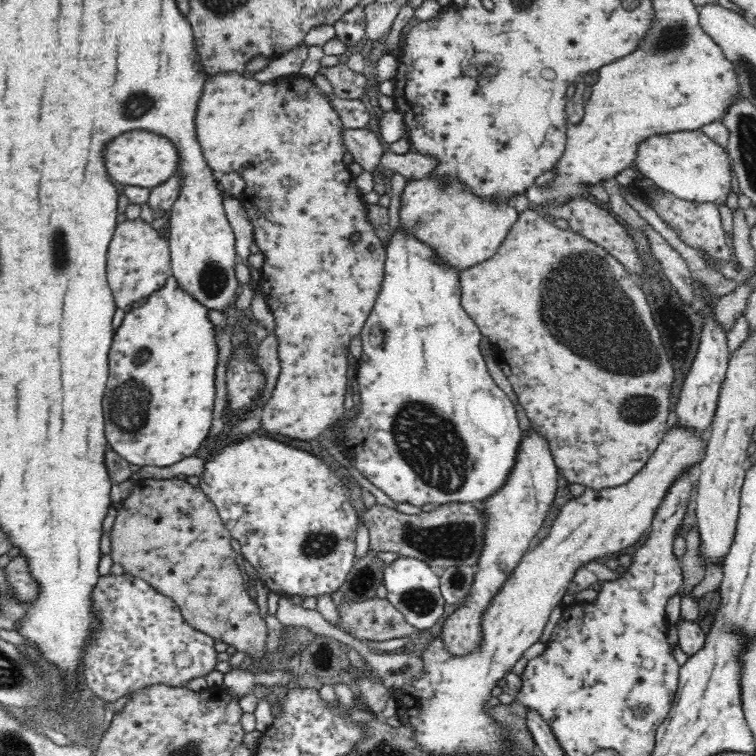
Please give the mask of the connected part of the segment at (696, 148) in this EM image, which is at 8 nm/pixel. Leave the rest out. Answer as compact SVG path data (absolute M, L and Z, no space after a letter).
M696 130L693 133L664 134L642 141L635 163L638 170L663 192L683 201L719 207L726 204L736 183L730 160L726 148L716 144L703 131Z

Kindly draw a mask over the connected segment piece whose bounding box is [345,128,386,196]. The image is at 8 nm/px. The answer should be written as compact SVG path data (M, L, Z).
M368 128L345 131L346 149L354 162L360 164L363 170L370 172L373 178L373 190L380 196L385 194L385 176L380 171L380 158L385 152L384 144L380 142L380 134Z

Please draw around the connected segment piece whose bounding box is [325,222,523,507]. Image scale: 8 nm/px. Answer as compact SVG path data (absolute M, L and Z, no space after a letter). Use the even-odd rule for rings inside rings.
M401 222L396 232L390 236L385 269L384 283L378 301L373 314L370 314L361 332L363 351L356 369L356 380L360 394L360 412L356 415L356 418L347 419L344 416L334 426L330 426L329 433L325 433L326 446L339 459L341 457L352 458L351 465L382 492L385 492L396 504L410 503L422 507L426 503L439 505L452 501L471 502L473 504L480 502L490 496L499 486L502 486L510 467L513 465L523 430L519 424L513 402L496 385L490 372L488 372L484 355L480 350L480 346L484 342L483 334L474 319L470 318L465 308L462 307L461 270L444 261L430 245L426 245L412 230L405 230L405 226L401 226ZM340 427L346 429L348 440L342 442L342 444L335 444L333 430Z

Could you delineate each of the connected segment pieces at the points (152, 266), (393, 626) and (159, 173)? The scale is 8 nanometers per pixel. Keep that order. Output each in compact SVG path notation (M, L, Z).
M139 218L117 223L107 252L107 282L117 308L124 309L141 298L150 296L152 292L159 290L171 275L171 256L166 238L162 238L151 224L146 224Z
M376 596L362 602L342 602L339 616L340 629L359 640L384 642L404 638L415 630L386 598Z
M146 130L128 131L106 141L101 148L106 174L124 186L152 188L166 182L175 172L177 154L175 146L164 137Z

